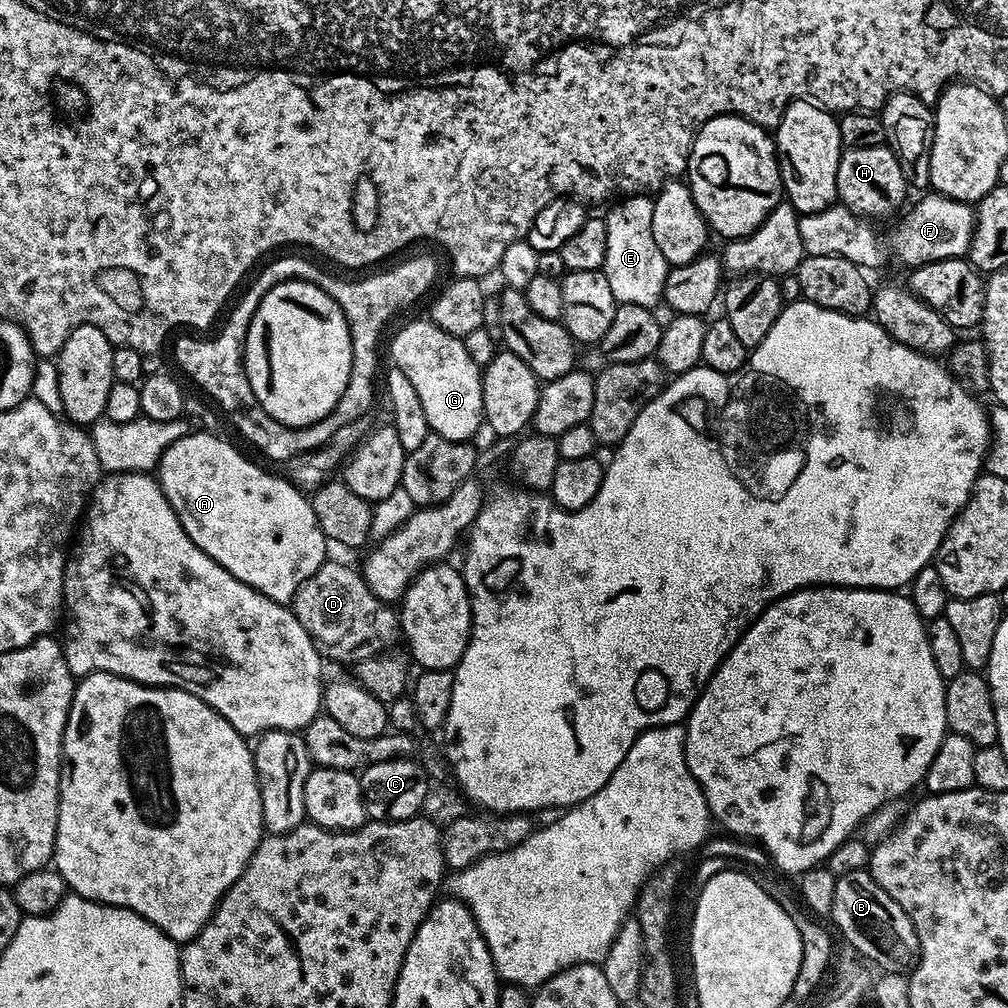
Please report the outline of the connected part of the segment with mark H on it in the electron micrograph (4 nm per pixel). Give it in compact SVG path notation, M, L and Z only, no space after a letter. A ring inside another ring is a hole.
M884 144L878 146L862 146L861 148L844 148L838 162L838 186L836 194L839 203L849 208L854 215L861 218L872 216L888 216L900 208L904 195L910 189L902 174L902 166L898 166L898 158L891 148Z

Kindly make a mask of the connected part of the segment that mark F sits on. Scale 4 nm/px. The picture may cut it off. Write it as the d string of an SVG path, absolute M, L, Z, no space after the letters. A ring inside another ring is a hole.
M929 191L928 196L924 196L905 216L904 221L897 226L892 234L892 252L901 260L908 264L909 269L920 267L922 264L929 264L935 260L958 260L968 255L968 247L972 241L972 235L976 229L976 213L973 205L964 204L961 200L946 198L939 192Z

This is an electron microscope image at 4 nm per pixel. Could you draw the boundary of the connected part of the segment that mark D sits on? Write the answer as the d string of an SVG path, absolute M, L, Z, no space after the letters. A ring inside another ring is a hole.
M329 559L307 582L296 591L296 597L290 601L290 607L295 612L298 622L311 634L316 641L321 653L332 660L365 660L371 656L379 656L393 647L395 640L401 639L400 617L397 609L391 604L385 604L370 590L364 581L363 575L356 572L348 564L339 564L338 561Z

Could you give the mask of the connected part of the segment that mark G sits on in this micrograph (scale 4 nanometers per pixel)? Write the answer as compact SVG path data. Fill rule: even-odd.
M431 319L412 320L405 328L396 332L392 340L392 361L391 363L406 378L410 378L418 399L422 402L422 410L426 413L426 422L429 429L435 435L451 440L471 441L472 435L484 424L484 407L482 406L482 369L476 365L474 358L466 354L466 346L463 339L451 336L442 330Z

